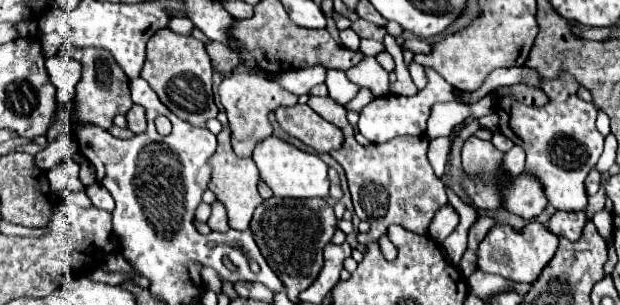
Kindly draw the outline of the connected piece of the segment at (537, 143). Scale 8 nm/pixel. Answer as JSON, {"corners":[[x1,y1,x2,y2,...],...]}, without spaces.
{"corners":[[562,73,554,81,542,81,542,91,550,97,550,105,528,107,508,97,500,99,496,105,496,113,500,115,500,133,524,147,526,171,540,179,548,203,562,211,584,211,588,207,584,179,596,165,604,147,604,137,594,125,598,109,592,103,578,99,576,89,578,83,574,77]]}

